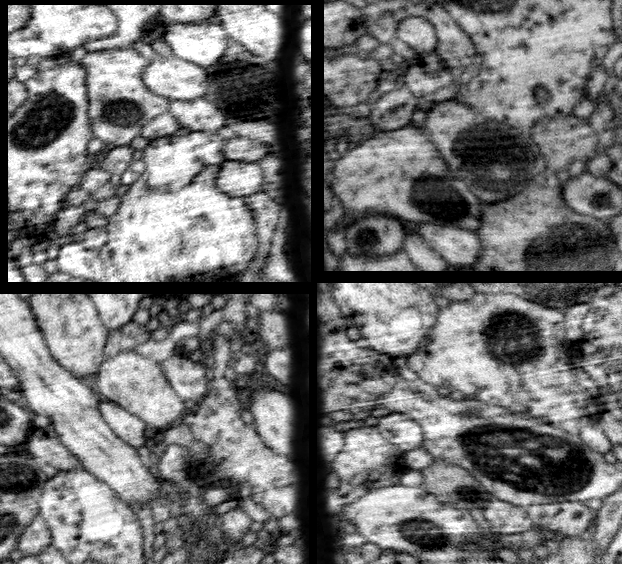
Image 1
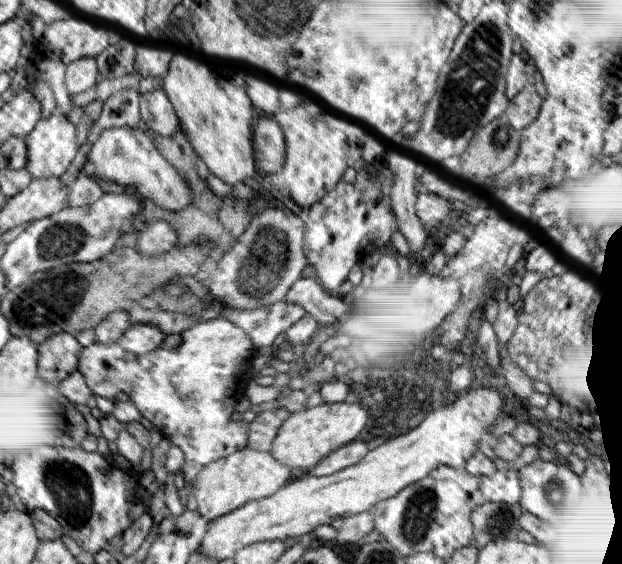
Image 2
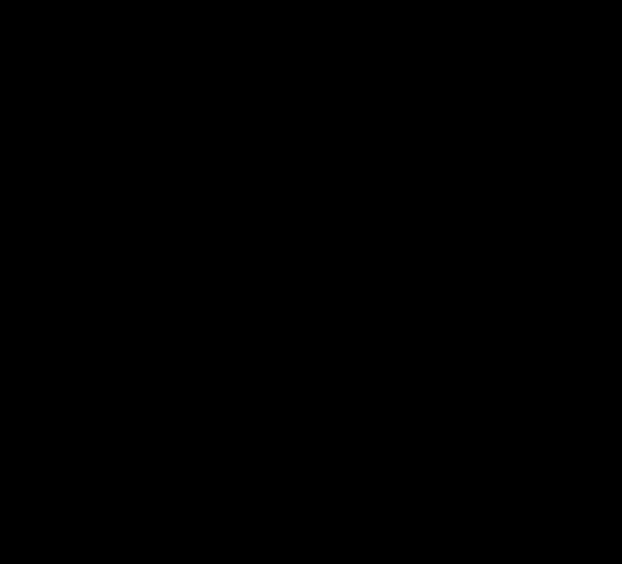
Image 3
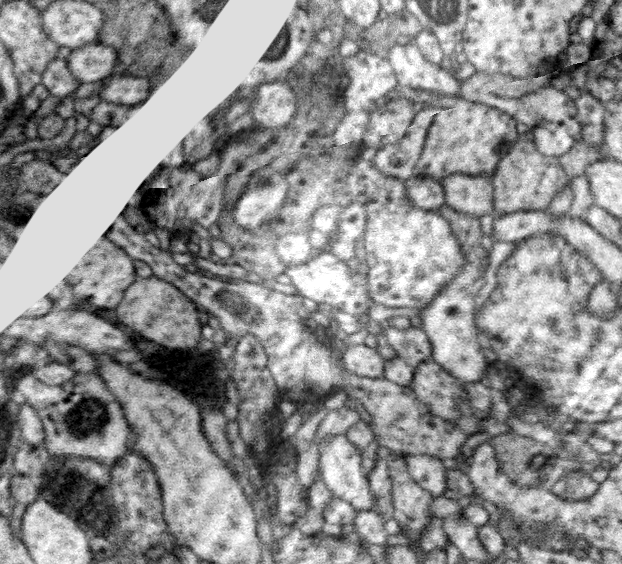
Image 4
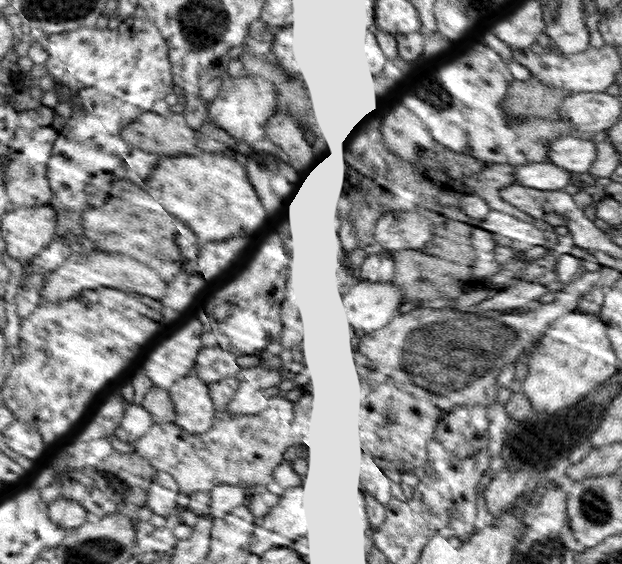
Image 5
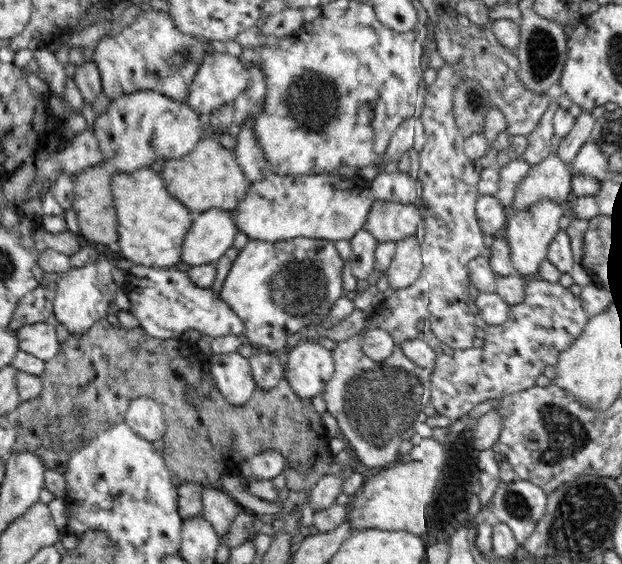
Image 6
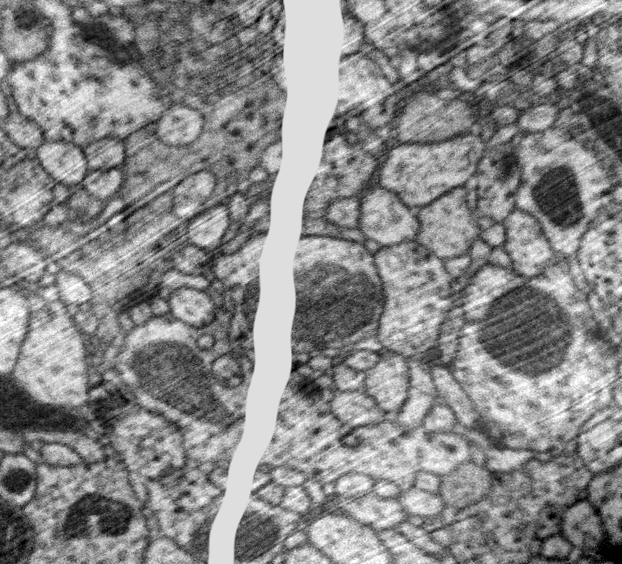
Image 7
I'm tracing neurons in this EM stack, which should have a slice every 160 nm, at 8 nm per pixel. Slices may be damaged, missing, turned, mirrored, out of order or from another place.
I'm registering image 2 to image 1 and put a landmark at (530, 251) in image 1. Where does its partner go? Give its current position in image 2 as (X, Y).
(259, 25)

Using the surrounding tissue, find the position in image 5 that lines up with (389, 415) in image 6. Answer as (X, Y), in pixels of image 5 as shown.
(470, 358)

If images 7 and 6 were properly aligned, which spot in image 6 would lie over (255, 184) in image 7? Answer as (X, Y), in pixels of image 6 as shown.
(180, 341)

